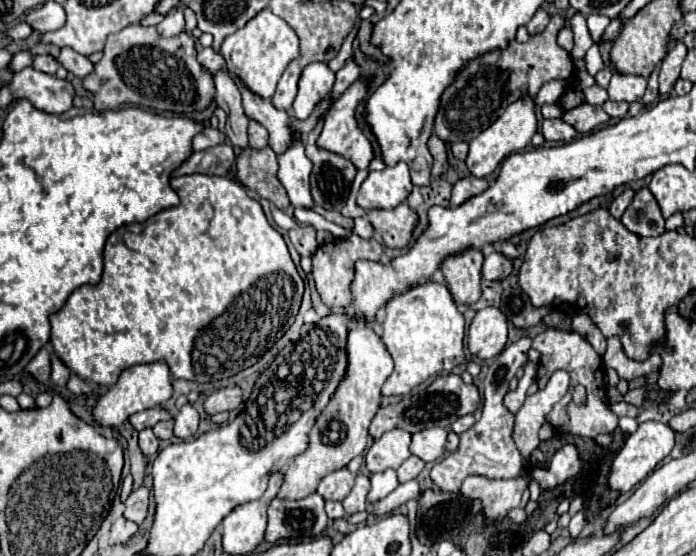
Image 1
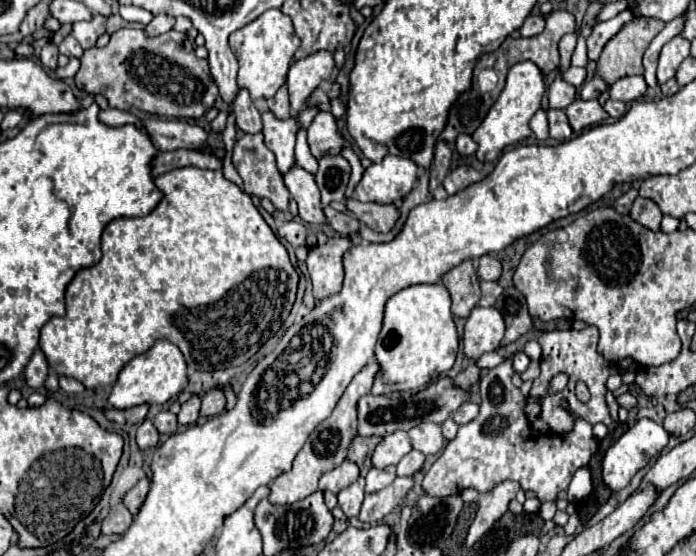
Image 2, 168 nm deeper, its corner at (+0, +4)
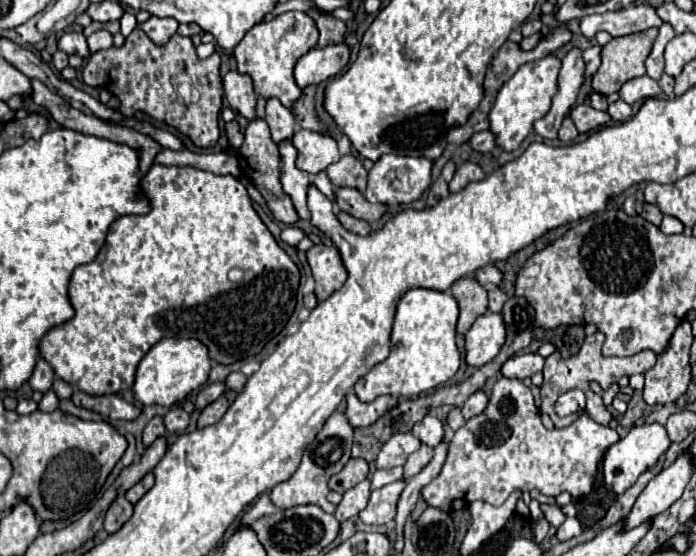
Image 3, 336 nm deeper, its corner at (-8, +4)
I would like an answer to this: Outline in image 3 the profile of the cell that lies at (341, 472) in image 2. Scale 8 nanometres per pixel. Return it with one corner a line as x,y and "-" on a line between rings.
351,458
351,460
347,462
347,466
345,466
339,474
331,476
329,488
343,494
345,490
349,490
349,488
353,488
355,484
359,484
361,480
365,480
365,478
367,478
367,472
369,472
367,462
363,462
361,458
357,458
357,460

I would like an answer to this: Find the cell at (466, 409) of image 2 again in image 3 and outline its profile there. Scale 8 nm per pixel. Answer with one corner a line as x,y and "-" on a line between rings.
475,392
475,394
463,404
461,412
463,412
463,418
469,420
469,418
481,414
485,408
487,408
487,396
485,396
483,392

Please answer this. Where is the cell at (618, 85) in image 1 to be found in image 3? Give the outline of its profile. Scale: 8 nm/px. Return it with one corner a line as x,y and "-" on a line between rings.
639,76
639,78
633,78
629,82
625,82
619,90
621,94
621,100
625,100
627,104
633,104
637,100
643,100
643,98
651,98
651,96
661,96
663,90
661,86
651,80
649,76

